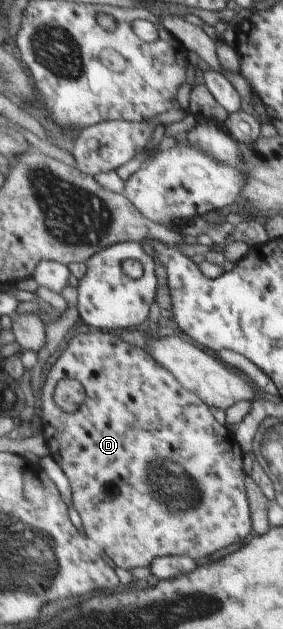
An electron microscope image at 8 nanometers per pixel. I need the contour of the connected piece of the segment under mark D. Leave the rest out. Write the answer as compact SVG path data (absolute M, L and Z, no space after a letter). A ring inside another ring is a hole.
M97 330L95 333L77 333L72 337L69 347L51 369L45 387L40 393L39 405L44 421L44 438L47 451L65 471L73 487L73 501L79 511L86 535L95 541L115 564L126 570L135 567L152 567L157 558L167 556L191 556L198 562L209 561L208 557L217 557L217 553L225 553L225 549L233 549L233 545L249 545L253 539L253 519L251 505L247 497L245 479L251 473L251 454L248 456L244 448L237 442L236 433L217 417L217 409L197 393L193 393L177 379L177 376L163 367L147 350L121 341L114 333ZM63 380L79 380L88 389L88 399L77 413L67 413L56 401L56 388Z

